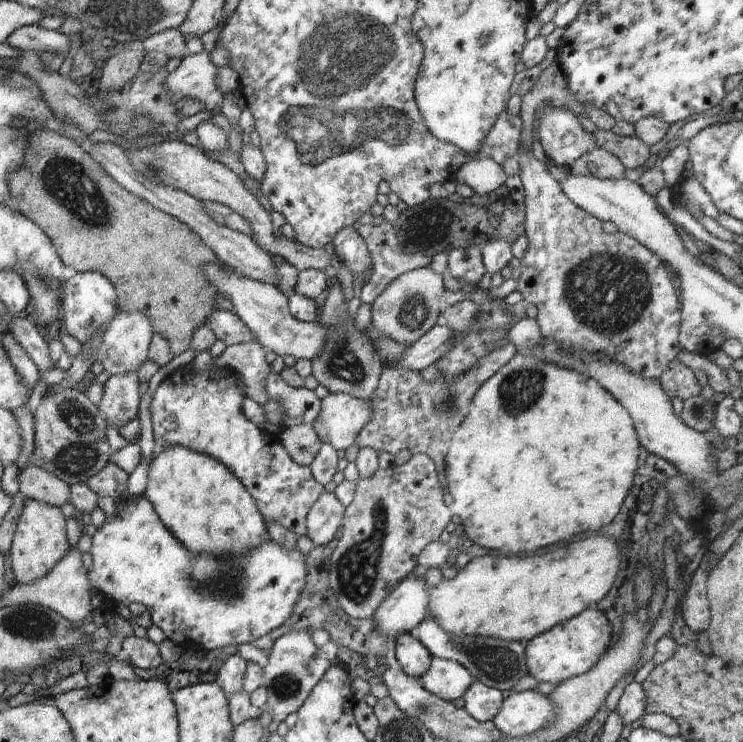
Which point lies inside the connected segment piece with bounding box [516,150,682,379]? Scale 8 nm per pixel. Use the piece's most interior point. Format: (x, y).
(604, 293)

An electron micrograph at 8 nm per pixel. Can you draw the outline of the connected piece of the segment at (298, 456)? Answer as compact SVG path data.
M311 423L284 428L277 436L290 458L303 467L309 467L321 447L321 440Z

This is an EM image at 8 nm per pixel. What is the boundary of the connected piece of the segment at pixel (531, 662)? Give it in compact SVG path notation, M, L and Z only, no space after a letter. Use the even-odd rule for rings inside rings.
M586 608L578 616L565 620L525 644L530 675L540 682L560 684L588 672L601 658L613 639L612 625L603 611Z

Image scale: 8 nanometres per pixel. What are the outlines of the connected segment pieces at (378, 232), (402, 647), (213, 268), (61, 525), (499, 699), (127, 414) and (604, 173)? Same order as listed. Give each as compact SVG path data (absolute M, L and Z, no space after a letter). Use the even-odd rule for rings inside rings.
M378 222L375 232L365 241L373 262L373 272L360 292L364 305L371 305L393 280L405 272L428 267L431 262L430 257L406 253L396 228L392 224Z
M410 633L401 634L395 644L395 654L401 670L408 676L422 678L431 663L429 650Z
M218 262L205 265L204 272L220 294L232 302L238 318L252 331L265 350L310 362L323 351L330 336L328 328L315 320L305 323L294 318L290 314L287 297L274 285L243 277L236 270L224 271Z
M26 499L8 552L14 584L31 585L46 576L71 549L66 537L66 520L59 508Z
M474 681L464 693L464 709L468 714L480 722L493 722L502 706L504 696L502 691Z
M136 373L108 377L103 395L97 404L107 426L122 427L138 417L139 381Z
M597 147L588 154L578 157L570 166L573 175L592 175L599 179L622 179L625 166L607 150Z

